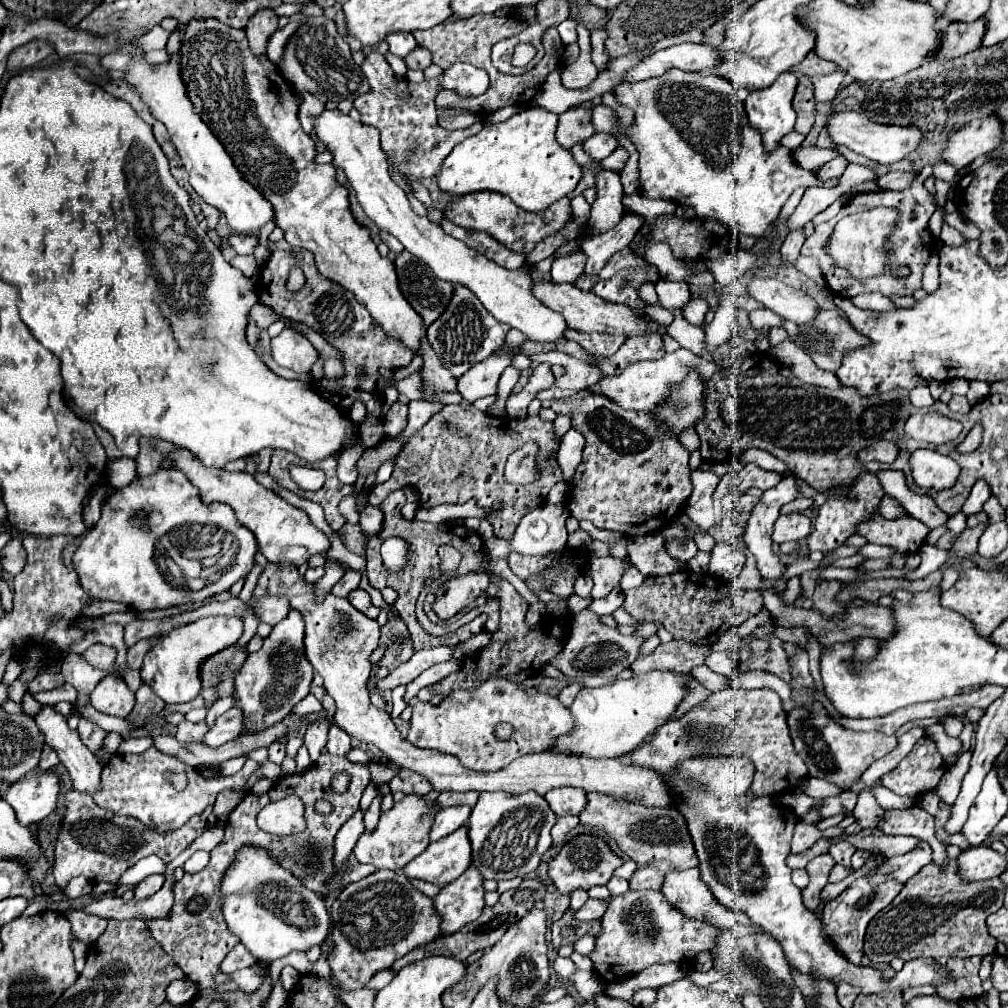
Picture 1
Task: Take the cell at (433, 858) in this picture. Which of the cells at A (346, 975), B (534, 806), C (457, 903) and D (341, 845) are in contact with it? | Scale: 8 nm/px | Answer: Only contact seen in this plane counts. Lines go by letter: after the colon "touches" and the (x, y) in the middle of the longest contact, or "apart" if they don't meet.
A: touches (404, 875)
B: touches (470, 845)
C: touches (456, 878)
D: apart

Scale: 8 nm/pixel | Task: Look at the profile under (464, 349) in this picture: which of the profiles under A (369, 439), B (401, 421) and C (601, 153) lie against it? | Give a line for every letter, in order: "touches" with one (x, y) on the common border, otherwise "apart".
A: apart
B: apart
C: apart

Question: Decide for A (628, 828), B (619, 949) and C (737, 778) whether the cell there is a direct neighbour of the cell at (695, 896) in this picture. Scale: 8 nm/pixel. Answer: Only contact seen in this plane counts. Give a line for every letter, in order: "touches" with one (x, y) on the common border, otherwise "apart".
A: touches (675, 871)
B: touches (685, 915)
C: touches (720, 902)

